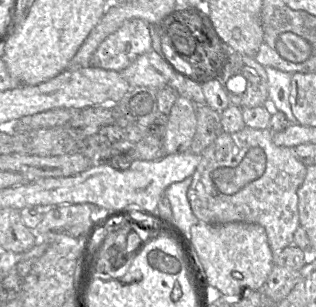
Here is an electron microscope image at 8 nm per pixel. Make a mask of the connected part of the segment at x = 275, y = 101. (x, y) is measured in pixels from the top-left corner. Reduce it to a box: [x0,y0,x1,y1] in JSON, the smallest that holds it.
[265,67,297,125]

